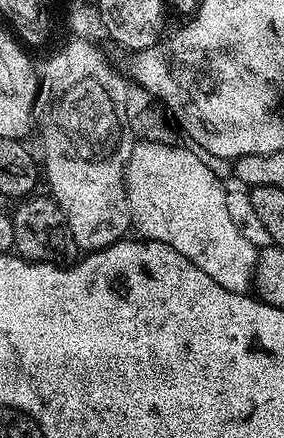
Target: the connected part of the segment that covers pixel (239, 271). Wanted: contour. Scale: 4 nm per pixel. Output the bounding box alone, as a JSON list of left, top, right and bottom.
[124,139,258,294]

